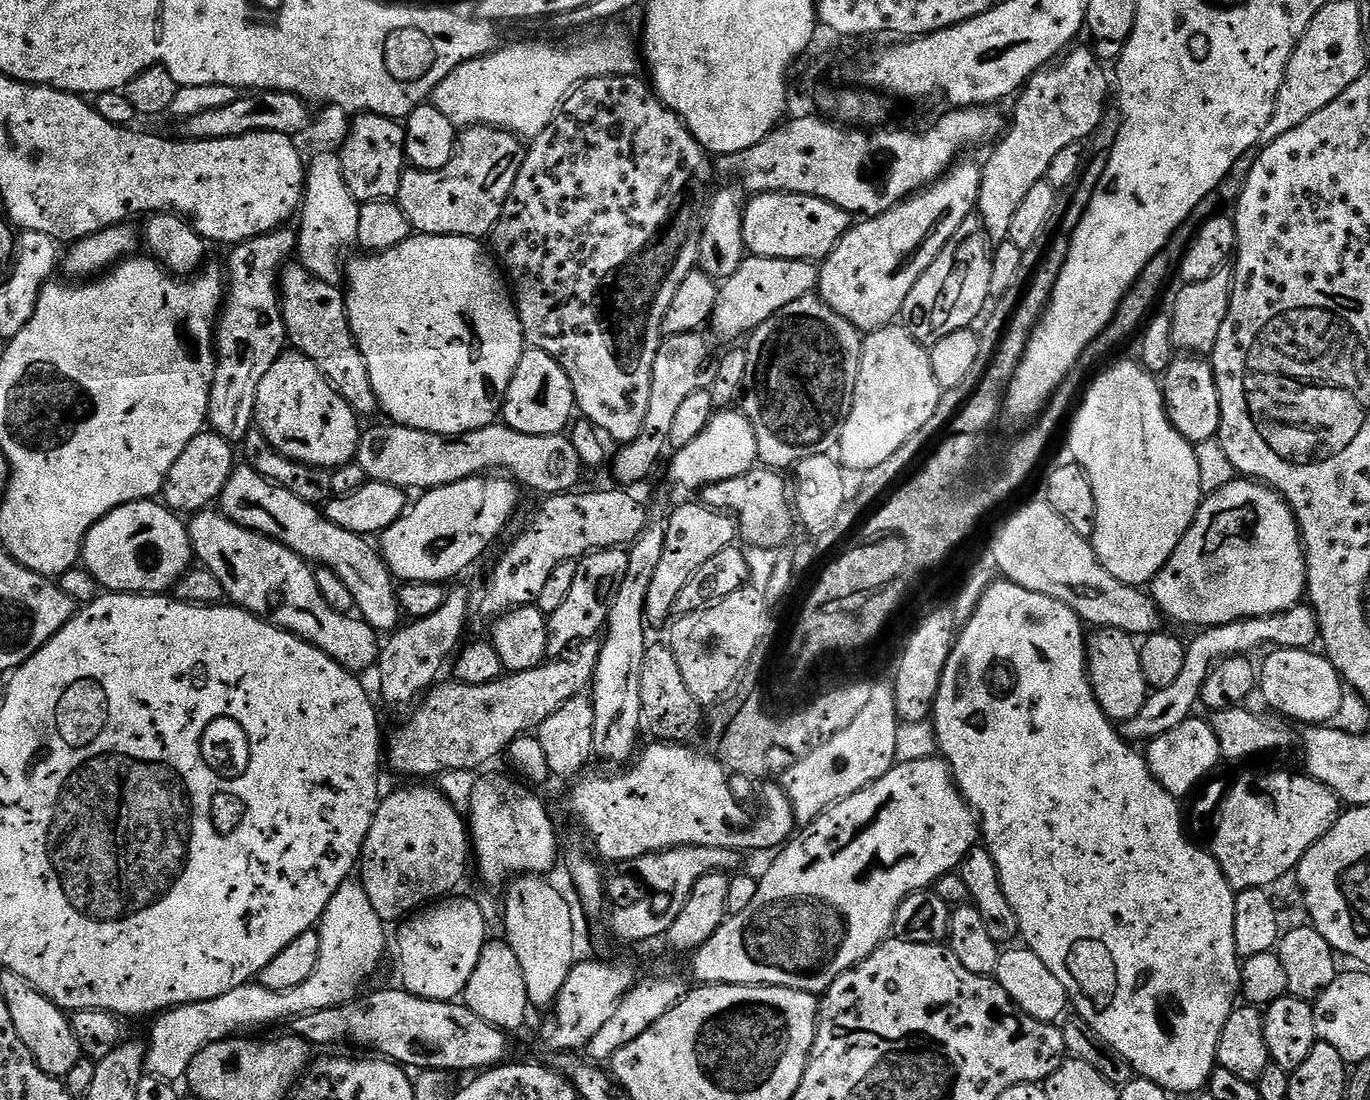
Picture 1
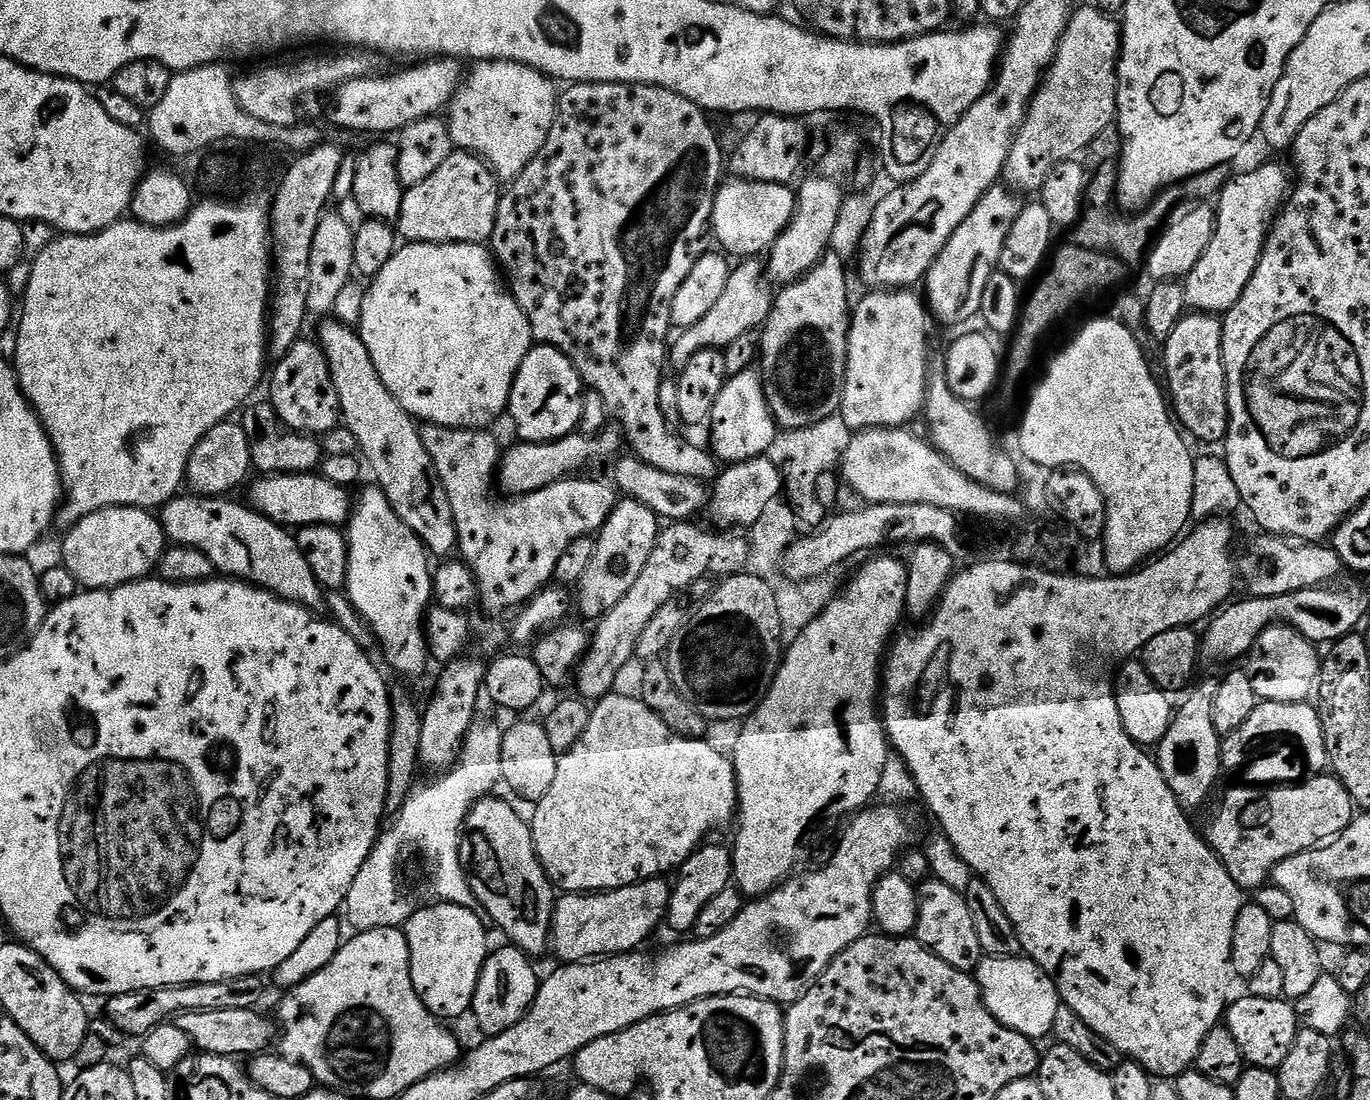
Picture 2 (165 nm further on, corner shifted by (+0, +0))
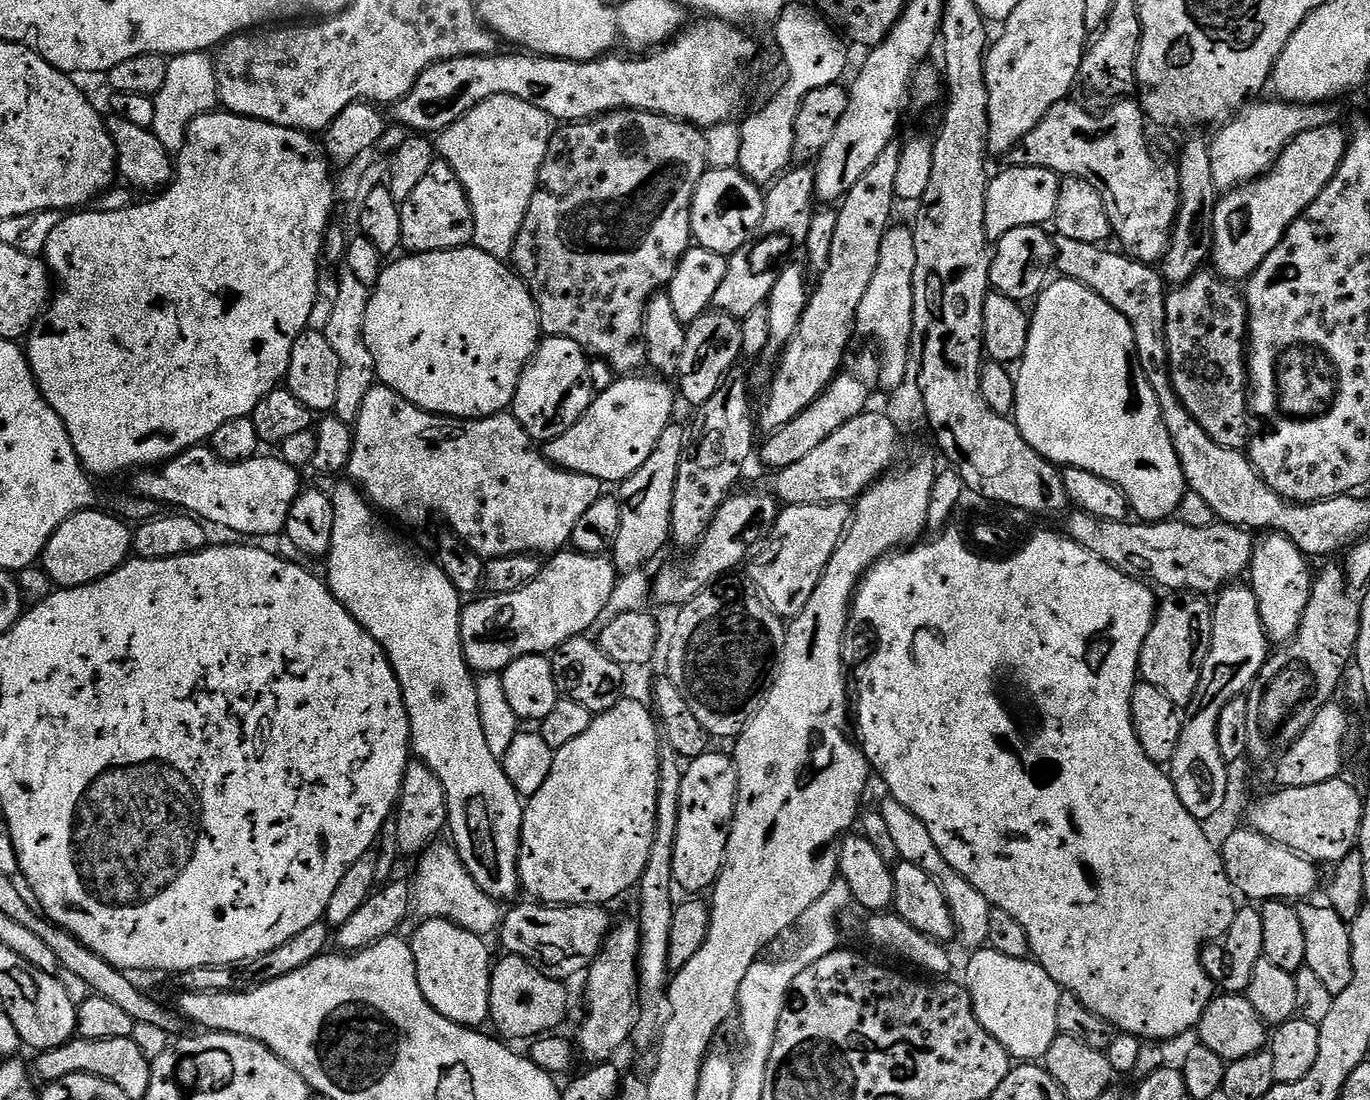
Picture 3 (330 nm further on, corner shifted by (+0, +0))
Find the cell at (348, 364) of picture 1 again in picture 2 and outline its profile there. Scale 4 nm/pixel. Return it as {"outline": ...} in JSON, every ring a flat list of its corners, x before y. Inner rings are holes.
{"outline":[[324,318,319,322,318,343,330,366,334,390,338,390,342,424,354,434,367,471,368,468,372,471,376,479,373,481,386,494,398,518,414,530,429,553,433,557,440,556,436,558,451,557,458,548,454,510,450,510,450,498,446,498,438,470,422,442,417,421,405,412,398,398,386,390,386,382,382,382,374,367,374,358,370,358,370,350,361,342,359,331,335,318]]}

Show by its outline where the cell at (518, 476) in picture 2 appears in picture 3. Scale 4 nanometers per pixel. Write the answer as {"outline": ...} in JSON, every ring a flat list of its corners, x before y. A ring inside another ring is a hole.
{"outline":[[624,374,616,378,605,392,595,393,592,405,558,438,547,441,542,451,549,464,577,472,603,482,619,485,629,480,643,466,646,458,654,454,662,430,673,423,672,407,678,404,678,396,664,378,655,375]]}

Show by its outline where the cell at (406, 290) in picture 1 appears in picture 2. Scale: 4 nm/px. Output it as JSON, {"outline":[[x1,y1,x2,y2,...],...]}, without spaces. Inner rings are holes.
{"outline":[[408,242,397,247,390,262,386,262,386,266,382,266,380,273,371,277,367,285,358,331,366,350,370,350,370,358,374,358,374,367,378,369,382,382,386,382,386,390,390,390,390,394,398,398,405,412,424,424,437,424,443,428,484,430,492,426,488,424,494,423,500,415,503,417,508,406,510,390,514,386,514,378,522,366,522,358,526,358,526,354,534,347,532,327,526,314,512,297,491,251,482,244,414,244]]}

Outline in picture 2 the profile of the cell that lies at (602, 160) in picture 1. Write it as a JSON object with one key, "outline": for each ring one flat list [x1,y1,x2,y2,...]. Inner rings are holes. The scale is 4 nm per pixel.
{"outline":[[569,83,568,88,561,96,558,96,556,106,556,117,554,118,554,126,550,126,550,134,546,134,546,142,542,146,542,150,538,150,538,154,526,166,526,170,522,170,522,174,518,174,515,180,511,181,503,189,500,197,500,205,498,206,498,214,494,222,494,234,490,241,490,251,502,273,503,279,506,281,512,297,518,302,518,306,526,314,526,318,532,327,532,339,536,344,549,344,558,350,562,350,562,354,566,354,566,358,570,358,570,362,578,370,581,380,584,381,585,389,592,389,602,396,602,402,605,403,607,415,617,420,619,431,622,433,623,439,626,441,633,453,639,459,646,461,650,466,654,466,658,470,666,470,666,474,682,474,686,478,694,478,701,482,715,481,718,475,718,461,711,451,699,448,696,444,691,444,688,440,683,440,679,436,680,432,675,428,671,428,664,418,662,418,661,407,658,406,658,390,660,381,665,379,664,364,666,368,666,357,670,352,670,329,672,328,672,319,670,318,670,306,674,302,674,294,678,294,678,286,682,286,682,282,686,282,686,274,690,274,690,270,694,270,694,262,698,262,698,258,703,256,706,251,704,239,709,239,710,229,712,226,712,211,714,210,714,202,716,201,716,192,720,189,722,177,720,171,725,171,726,156,725,153,720,153,720,144,716,141,716,132,712,129,709,113,703,108,699,108,694,102,690,102,686,98,682,98,682,94,674,94,665,88,659,88,653,84,574,84]]}

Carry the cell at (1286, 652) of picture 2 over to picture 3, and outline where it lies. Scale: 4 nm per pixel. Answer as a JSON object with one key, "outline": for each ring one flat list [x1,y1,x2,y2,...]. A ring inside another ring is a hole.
{"outline":[[1275,534,1265,535,1265,540,1255,545,1250,565,1250,587,1258,598,1264,632,1273,645,1283,646,1296,636,1303,612,1310,602,1313,573,1308,573,1309,557,1304,555,1290,538]]}

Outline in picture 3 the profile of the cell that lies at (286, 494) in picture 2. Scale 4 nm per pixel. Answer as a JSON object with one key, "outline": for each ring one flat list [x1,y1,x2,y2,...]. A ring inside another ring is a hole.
{"outline":[[197,446,187,448,182,454,178,454,173,460,167,461,159,470,140,470,131,477,131,491,135,495,143,496,145,500,152,500,157,506,163,505,163,500,173,504,173,509,184,514,191,514,199,518,205,525,221,524,232,532,237,532,240,538,256,538,252,536,276,536,288,527,288,515,290,506,300,497,302,485,300,485,301,473,279,455,264,456,257,454,250,460,242,462,226,462,219,460,212,453,211,447]]}

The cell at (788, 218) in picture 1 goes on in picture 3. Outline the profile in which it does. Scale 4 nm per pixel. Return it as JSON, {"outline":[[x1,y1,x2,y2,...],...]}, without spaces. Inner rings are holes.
{"outline":[[739,167,709,168,698,182,692,199,690,226,693,241,706,250,731,256,760,232,764,197,761,185,749,180]]}

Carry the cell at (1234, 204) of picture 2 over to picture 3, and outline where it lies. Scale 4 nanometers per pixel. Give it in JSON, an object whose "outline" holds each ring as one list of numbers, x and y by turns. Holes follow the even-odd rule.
{"outline":[[1339,123,1323,124,1321,128,1311,128,1298,134,1282,150,1271,170,1247,184,1241,184,1225,191,1217,199,1212,223,1212,259,1211,267,1217,276,1225,280,1244,282,1255,274,1258,266,1266,262,1266,258,1282,242,1286,230,1292,225,1308,207,1322,194,1322,190,1334,178,1338,166,1348,149,1349,133,1339,128]]}

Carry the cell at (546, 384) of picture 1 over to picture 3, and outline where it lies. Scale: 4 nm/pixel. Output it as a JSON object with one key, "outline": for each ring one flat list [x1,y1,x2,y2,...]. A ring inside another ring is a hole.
{"outline":[[544,336,536,345,536,353,533,354,528,365,522,370,522,378,518,382,518,390,512,399,511,415,516,417,517,422,537,442,547,442,566,434,582,414,592,405,594,391,592,382,588,377,588,366,590,357,587,352,578,346,578,342,570,342,565,336]]}

